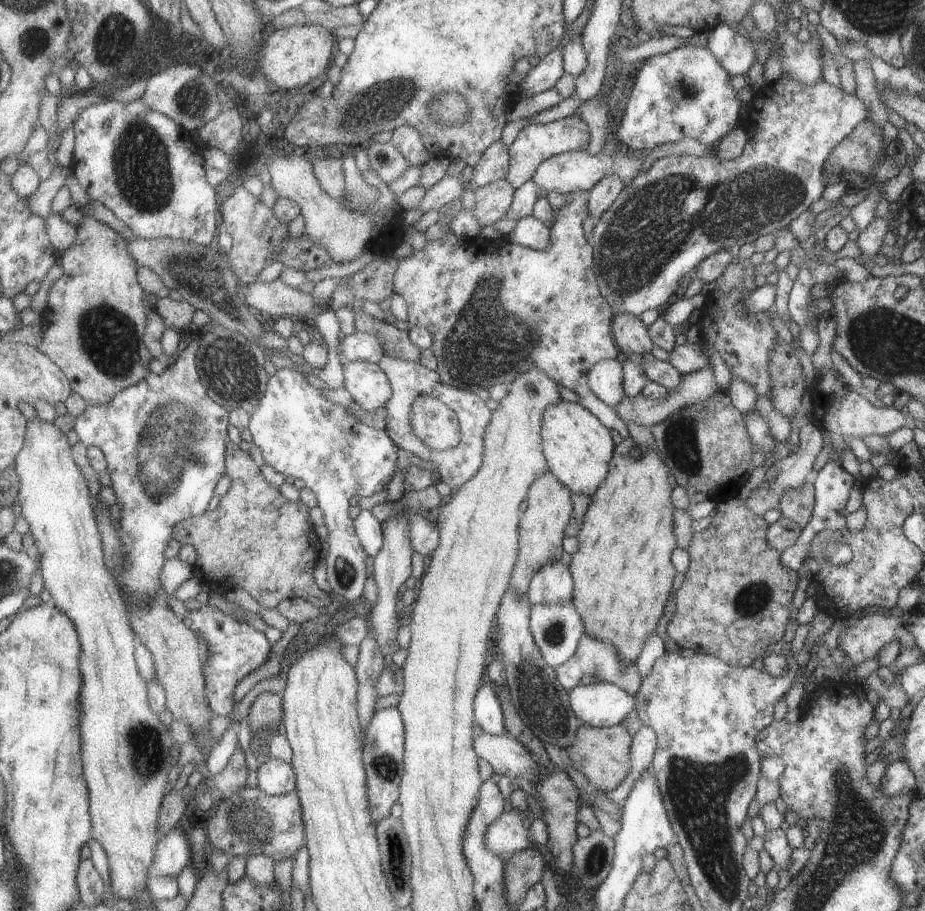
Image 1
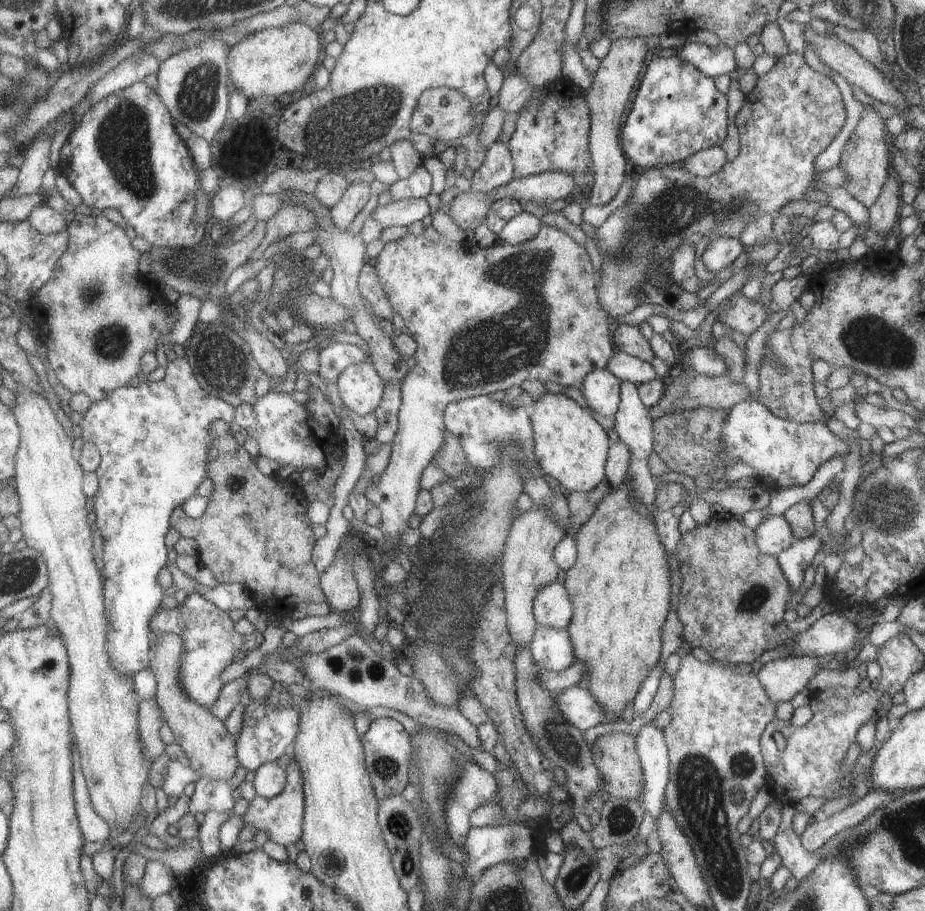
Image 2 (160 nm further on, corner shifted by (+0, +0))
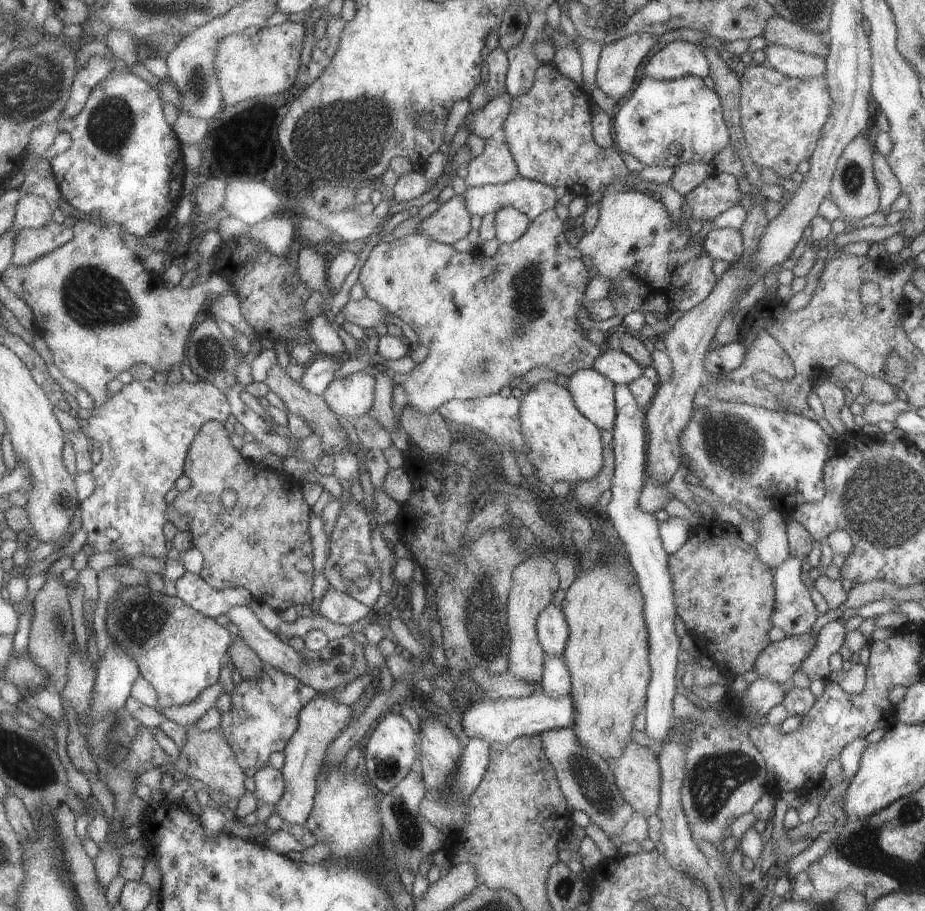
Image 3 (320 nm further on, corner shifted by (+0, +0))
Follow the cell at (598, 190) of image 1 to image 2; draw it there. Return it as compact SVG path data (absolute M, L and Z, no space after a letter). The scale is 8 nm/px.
M621 37L610 41L606 55L599 61L591 86L584 93L590 112L588 149L594 177L588 194L588 205L603 206L611 202L625 177L625 155L620 145L619 124L629 94L633 92L635 89L633 86L637 86L641 78L639 72L648 50L643 37Z

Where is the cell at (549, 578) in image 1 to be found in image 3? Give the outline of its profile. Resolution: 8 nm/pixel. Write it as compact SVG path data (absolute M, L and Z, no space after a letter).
M549 603L536 618L537 638L545 655L561 657L567 642L568 626L559 606Z

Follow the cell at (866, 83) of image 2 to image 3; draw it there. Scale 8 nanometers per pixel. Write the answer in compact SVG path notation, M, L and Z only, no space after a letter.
M771 15L766 20L760 36L765 39L766 46L781 45L800 53L819 55L823 58L828 53L829 39L827 34L805 30L779 15Z

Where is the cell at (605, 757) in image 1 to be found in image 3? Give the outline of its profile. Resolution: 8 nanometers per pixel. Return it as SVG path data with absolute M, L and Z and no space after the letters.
M631 740L617 758L605 762L610 766L620 795L631 805L631 808L646 817L656 814L660 803L660 766L656 753L649 747L638 745Z

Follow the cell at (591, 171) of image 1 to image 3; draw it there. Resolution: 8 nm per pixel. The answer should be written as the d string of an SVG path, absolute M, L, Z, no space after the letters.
M519 174L508 183L466 187L464 192L460 194L463 206L465 206L467 212L469 212L471 216L477 214L477 216L482 217L489 213L493 215L494 212L500 208L513 207L525 214L530 221L540 212L553 209L556 196L557 194L555 194L555 189L553 187L537 181L530 181Z

